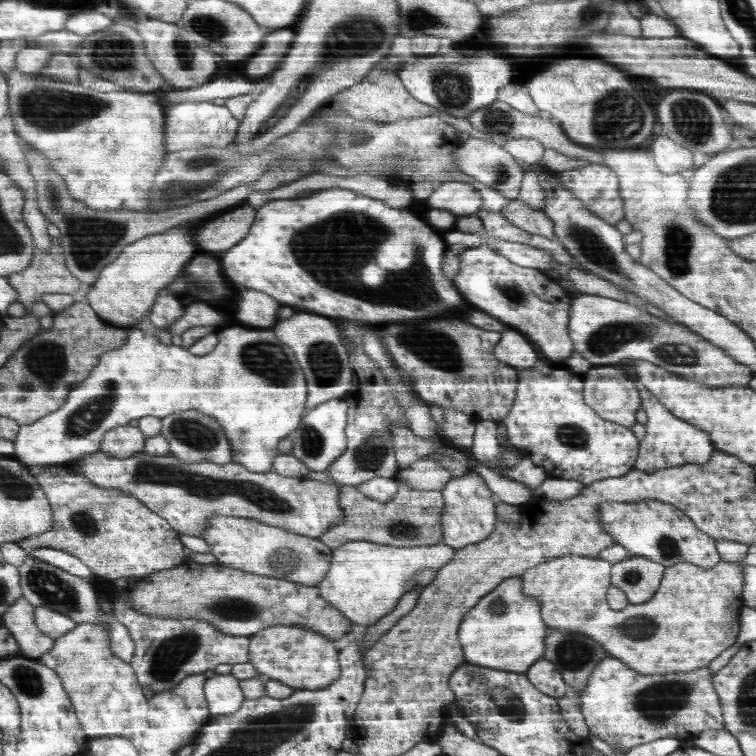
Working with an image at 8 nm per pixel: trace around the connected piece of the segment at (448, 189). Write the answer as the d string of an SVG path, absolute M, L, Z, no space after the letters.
M464 181L439 183L430 197L424 202L427 209L450 212L457 218L475 215L483 205L481 193L472 184Z

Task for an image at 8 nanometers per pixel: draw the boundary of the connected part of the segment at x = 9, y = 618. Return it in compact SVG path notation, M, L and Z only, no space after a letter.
M26 597L14 604L2 621L19 640L22 656L40 660L56 646L57 640L36 625L36 606Z

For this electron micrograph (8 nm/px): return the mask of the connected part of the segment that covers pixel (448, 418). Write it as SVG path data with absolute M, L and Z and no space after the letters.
M430 404L436 424L444 431L444 436L457 447L470 446L474 436L474 424L468 420L468 414L446 410L438 404Z

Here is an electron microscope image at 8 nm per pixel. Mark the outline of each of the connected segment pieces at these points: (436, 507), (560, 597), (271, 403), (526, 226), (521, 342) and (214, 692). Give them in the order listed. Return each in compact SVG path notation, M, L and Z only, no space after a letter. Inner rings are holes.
M397 482L393 500L376 502L366 498L357 487L342 486L344 520L317 539L333 550L350 541L370 541L397 547L432 546L443 540L442 511L443 494L439 490L412 490L406 482Z
M580 555L561 556L539 564L522 575L523 590L534 600L540 600L540 608L548 628L558 632L580 632L602 644L612 657L623 661L635 672L644 675L693 672L708 667L710 662L728 650L736 642L740 629L740 610L745 603L744 566L739 562L721 559L715 567L702 568L696 564L678 563L667 566L659 590L646 603L628 605L622 610L612 609L607 603L605 586L611 580L612 563L602 558Z
M228 326L216 332L218 344L204 356L196 356L182 346L163 344L154 336L146 335L142 328L129 328L128 343L116 351L108 351L92 375L71 392L71 398L64 407L21 428L15 442L15 457L29 466L42 465L47 468L51 465L68 465L88 454L99 452L108 431L128 425L132 420L146 416L162 419L180 411L196 411L204 416L212 416L216 424L223 426L231 441L236 463L243 464L249 472L272 471L275 458L279 455L278 443L292 435L306 414L310 395L306 389L306 379L293 350L278 340L272 329L243 326L226 328Z
M518 198L510 199L509 206L503 214L511 224L523 229L526 233L535 233L558 241L553 230L553 223L542 210L534 210Z
M508 330L501 334L501 340L495 348L496 357L504 364L510 364L519 371L527 371L538 360L536 350L522 338L518 331Z
M232 674L208 678L204 693L213 717L235 714L245 703L242 690L238 688L238 678Z

